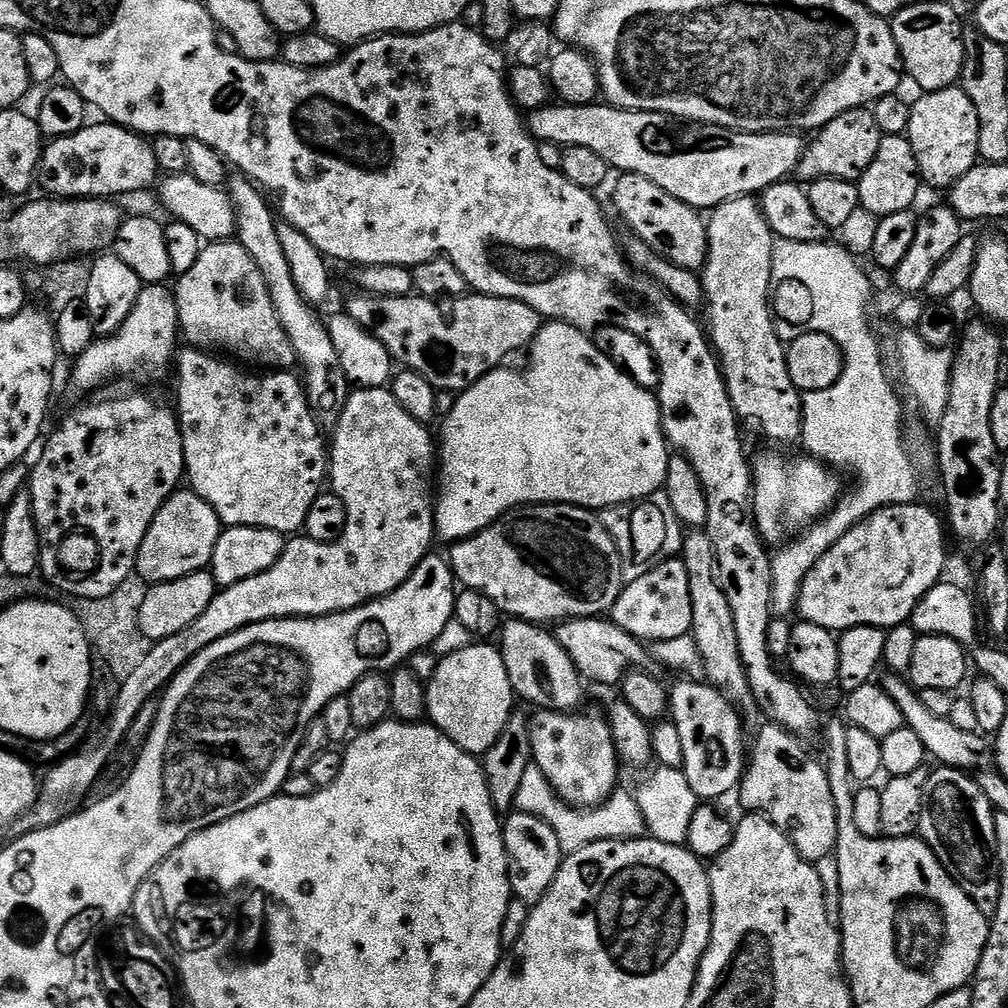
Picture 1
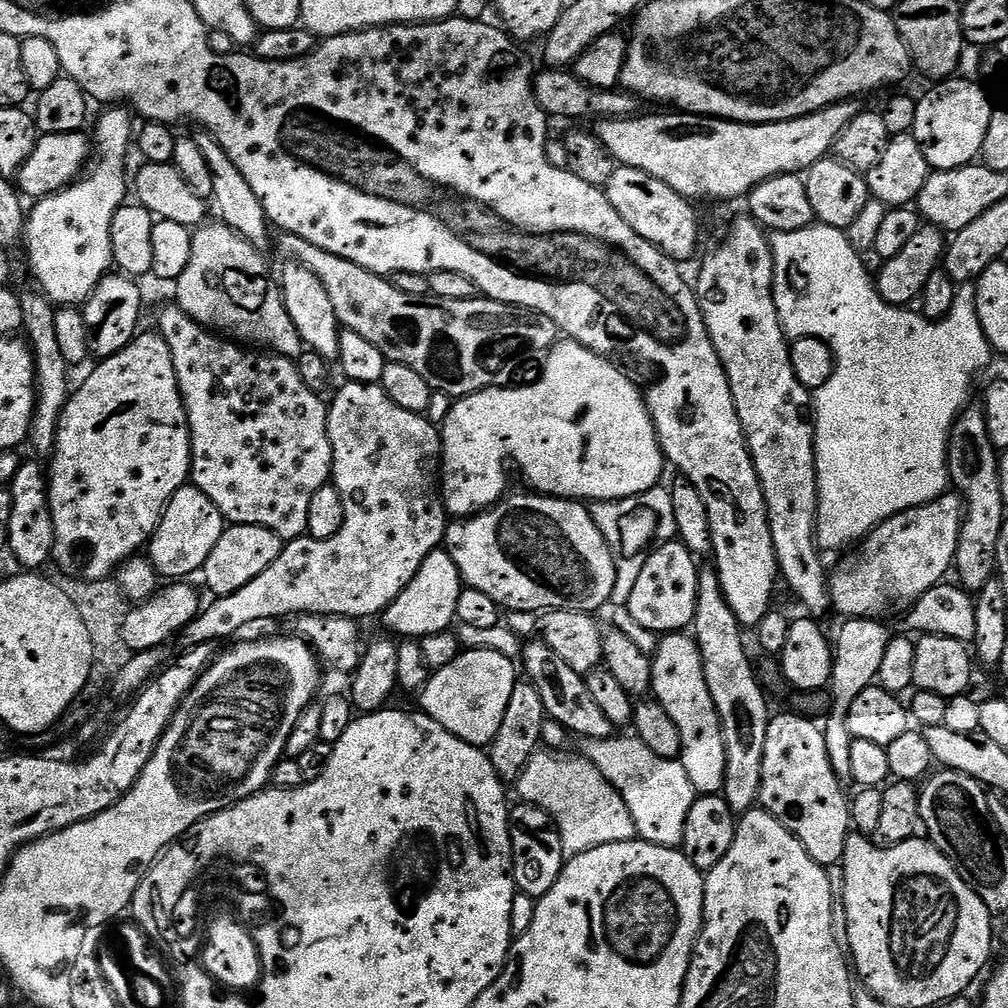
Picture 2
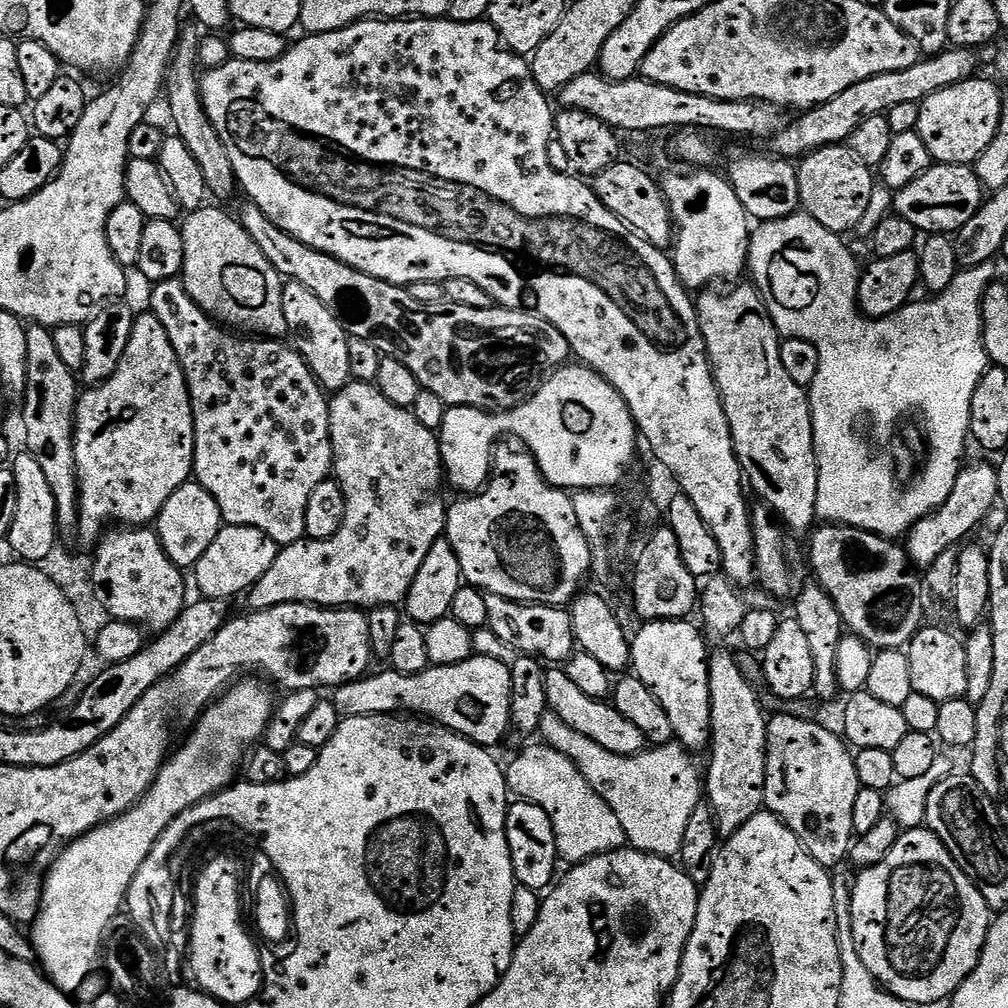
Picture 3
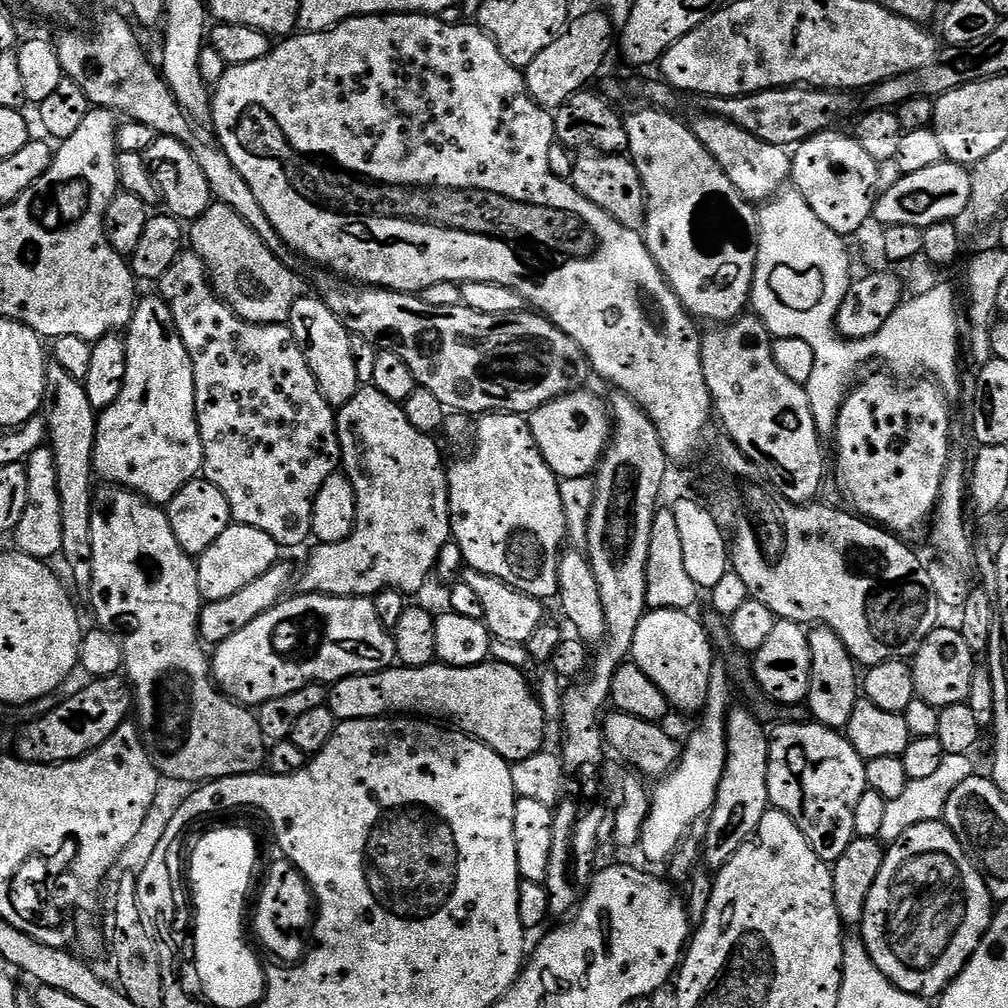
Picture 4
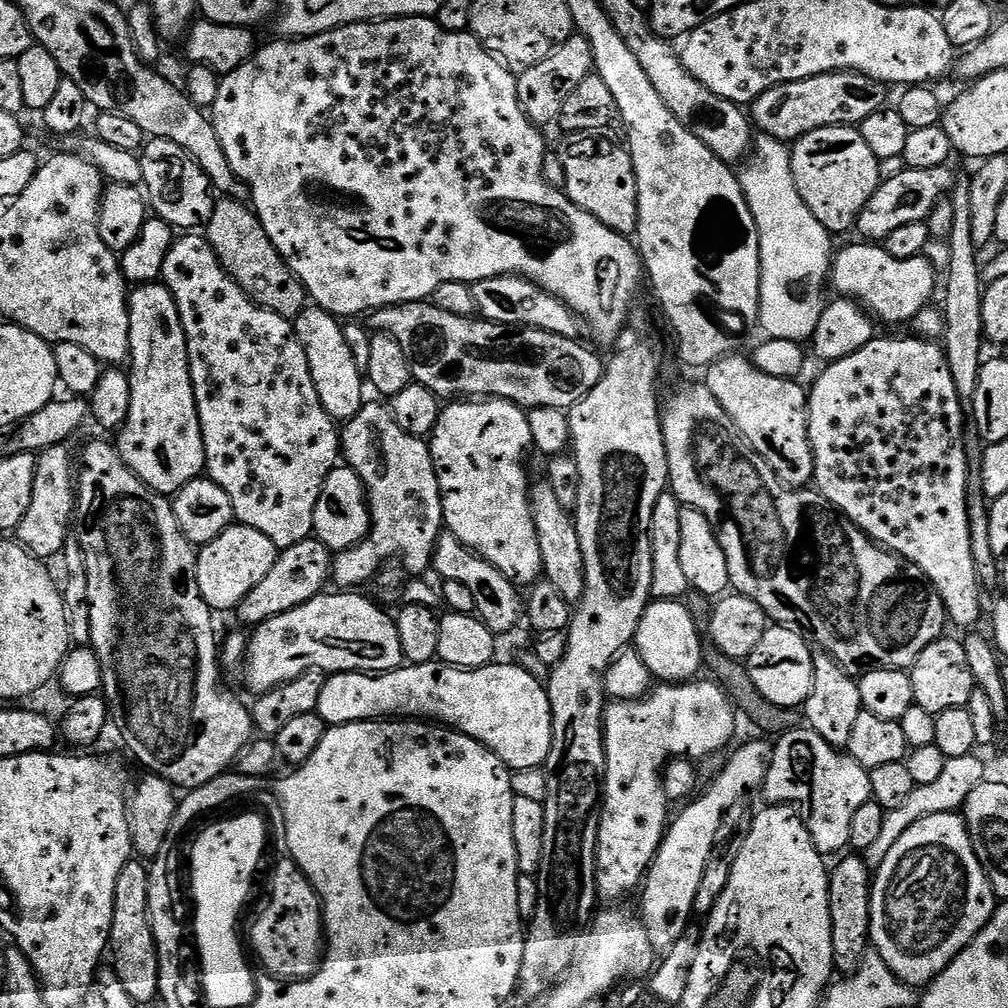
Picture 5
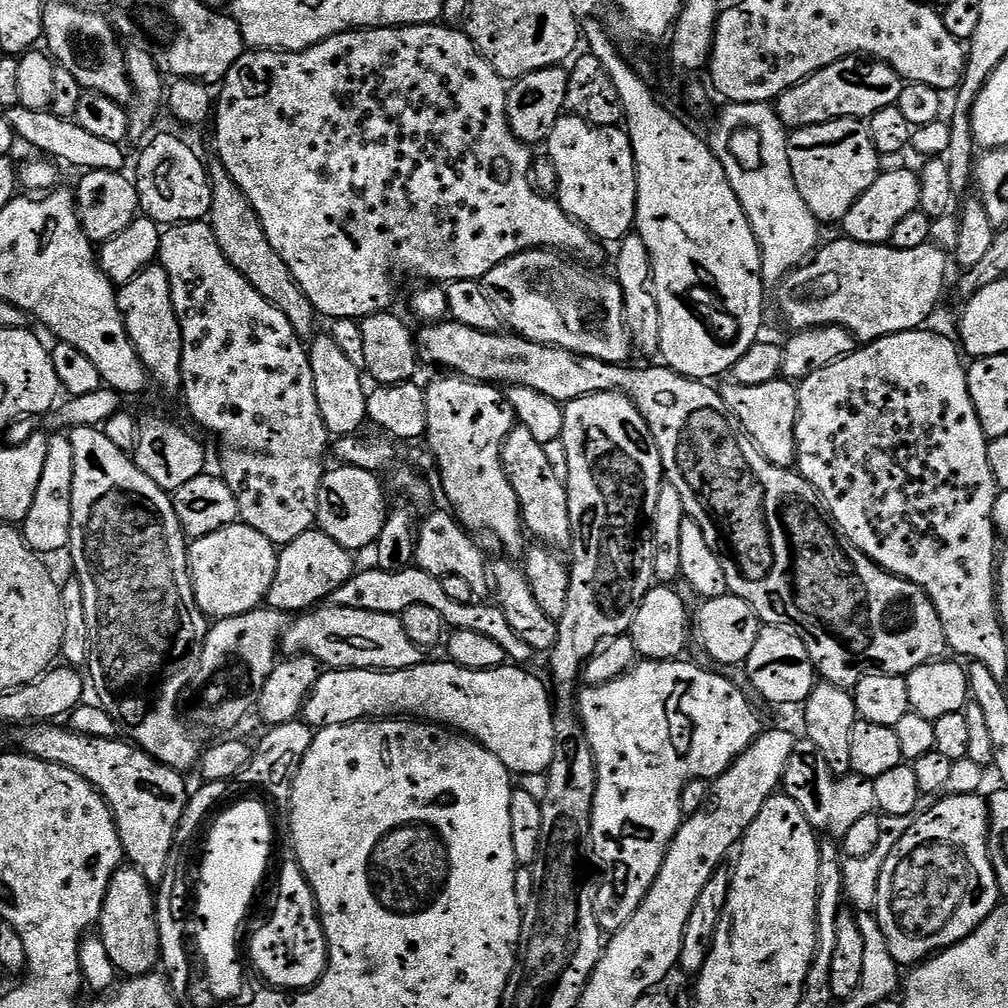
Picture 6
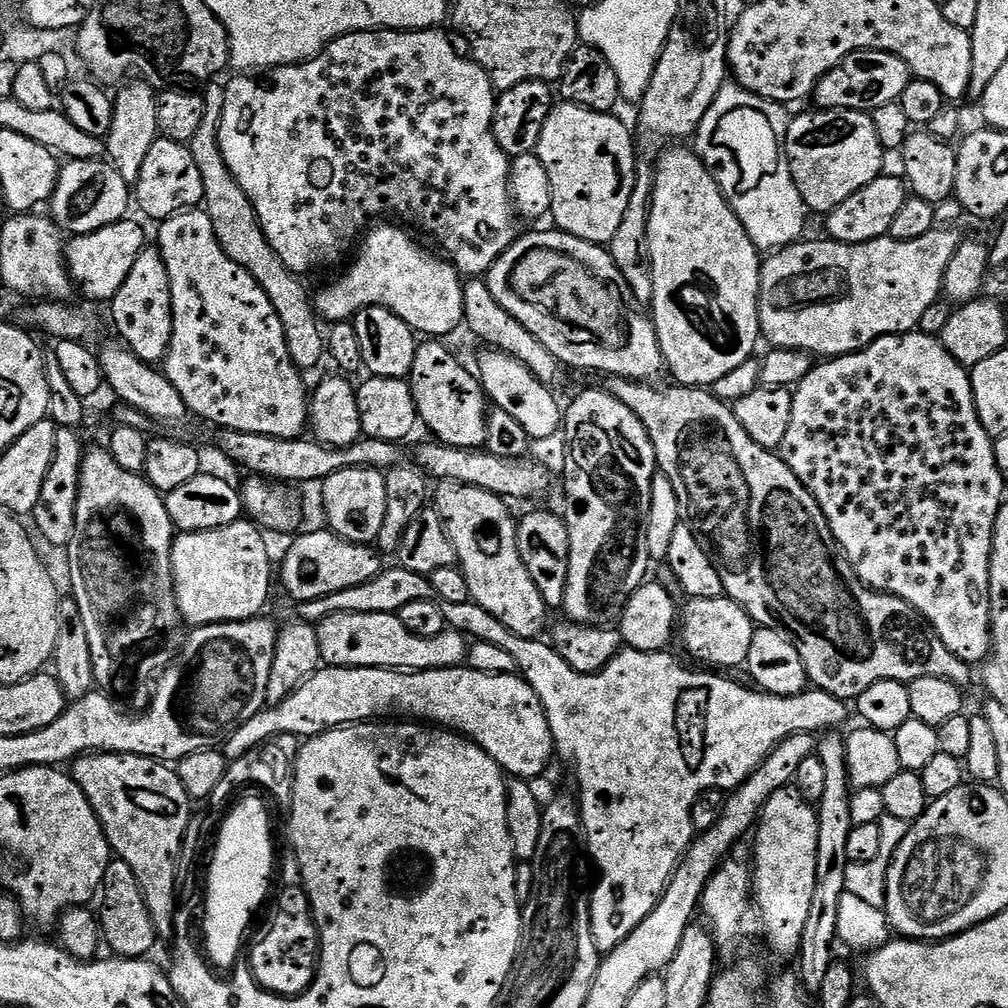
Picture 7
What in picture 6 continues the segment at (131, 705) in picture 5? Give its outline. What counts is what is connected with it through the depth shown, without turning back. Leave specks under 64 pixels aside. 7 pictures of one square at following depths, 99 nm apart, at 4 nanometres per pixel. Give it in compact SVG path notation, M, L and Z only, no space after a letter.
M103 427L73 428L67 433L67 437L74 458L70 542L67 551L72 552L72 564L76 567L74 576L82 586L82 602L86 606L86 626L90 626L90 658L86 665L86 672L90 677L91 691L92 688L96 691L97 698L95 697L95 699L98 701L99 707L106 710L106 714L116 723L117 729L131 743L143 750L148 756L154 757L158 763L164 764L181 774L188 774L191 768L193 771L199 765L202 744L199 744L196 740L188 740L188 728L180 721L180 712L176 707L180 704L180 695L183 694L184 687L188 683L190 685L193 683L193 670L199 669L202 650L210 627L209 617L205 616L194 598L192 575L188 569L189 537L184 535L184 527L178 522L173 497L160 488L158 482L154 482L154 478L150 478L150 474L142 474L142 470L137 466L135 459L129 453L118 450L118 446L114 446L114 442L110 442L110 438L106 438Z

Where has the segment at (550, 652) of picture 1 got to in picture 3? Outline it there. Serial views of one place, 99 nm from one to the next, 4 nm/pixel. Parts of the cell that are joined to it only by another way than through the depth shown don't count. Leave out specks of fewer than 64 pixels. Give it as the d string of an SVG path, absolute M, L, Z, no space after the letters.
M552 666L544 673L546 678L546 698L550 711L558 716L562 722L566 722L571 730L574 730L579 736L590 738L590 741L604 746L606 750L613 751L614 754L636 756L639 752L645 751L646 741L642 730L622 718L618 710L611 703L601 702L582 694L574 682L570 682L567 671L560 666Z

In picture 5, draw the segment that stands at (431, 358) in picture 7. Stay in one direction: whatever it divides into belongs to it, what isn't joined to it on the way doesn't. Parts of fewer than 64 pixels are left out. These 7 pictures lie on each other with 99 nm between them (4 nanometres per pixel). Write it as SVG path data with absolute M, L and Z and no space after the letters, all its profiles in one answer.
M495 398L445 403L431 432L430 447L442 494L444 528L491 562L511 584L535 584L544 567L528 501L530 479L523 464L528 448L533 447L528 412L511 400Z

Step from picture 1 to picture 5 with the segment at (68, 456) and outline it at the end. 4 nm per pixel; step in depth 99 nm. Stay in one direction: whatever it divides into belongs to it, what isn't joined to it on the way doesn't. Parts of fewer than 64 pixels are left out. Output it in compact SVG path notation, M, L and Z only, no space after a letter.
M163 282L135 285L128 293L130 314L130 408L123 428L119 429L118 451L122 462L142 483L159 496L175 497L192 480L201 479L206 468L206 450L202 442L202 426L194 386L188 369L188 343L182 330L182 318Z

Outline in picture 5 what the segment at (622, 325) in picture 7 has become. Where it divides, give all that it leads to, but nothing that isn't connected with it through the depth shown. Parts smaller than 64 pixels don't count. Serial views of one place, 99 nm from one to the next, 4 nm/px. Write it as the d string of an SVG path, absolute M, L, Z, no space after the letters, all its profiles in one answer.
M495 276L471 285L471 290L476 312L483 319L499 324L515 324L518 328L546 330L571 340L581 335L582 324L576 313L569 310L559 298L551 296L545 288L538 287L533 280L526 280L523 276Z

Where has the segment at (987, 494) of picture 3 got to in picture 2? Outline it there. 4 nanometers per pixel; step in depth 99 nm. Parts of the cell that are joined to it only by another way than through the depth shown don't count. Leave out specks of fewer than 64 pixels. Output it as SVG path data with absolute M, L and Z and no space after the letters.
M945 494L879 524L864 537L855 549L857 552L836 573L831 573L828 585L831 607L837 608L844 618L880 618L895 604L911 605L926 590L941 583L953 567L961 519L959 495Z

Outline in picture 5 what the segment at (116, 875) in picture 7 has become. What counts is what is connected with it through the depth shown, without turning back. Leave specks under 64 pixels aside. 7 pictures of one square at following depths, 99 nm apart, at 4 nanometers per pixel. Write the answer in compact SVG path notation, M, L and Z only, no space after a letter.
M128 861L118 876L118 886L114 886L114 920L110 941L110 960L116 969L126 994L134 998L138 1006L156 1000L159 993L159 956L148 915L148 873L149 869L141 861Z

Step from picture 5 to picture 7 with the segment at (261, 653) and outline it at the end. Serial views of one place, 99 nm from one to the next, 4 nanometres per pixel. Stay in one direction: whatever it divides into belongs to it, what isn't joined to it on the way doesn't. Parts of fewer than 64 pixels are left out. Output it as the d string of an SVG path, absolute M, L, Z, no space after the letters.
M339 612L319 621L320 659L333 668L391 668L424 672L428 668L458 668L467 661L469 637L445 630L434 638L418 638L402 626L396 614L350 614Z

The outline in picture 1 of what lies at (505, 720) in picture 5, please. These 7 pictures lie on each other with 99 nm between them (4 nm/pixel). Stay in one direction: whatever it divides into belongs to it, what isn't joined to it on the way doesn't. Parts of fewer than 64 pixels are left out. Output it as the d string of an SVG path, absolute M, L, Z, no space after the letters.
M473 642L468 648L443 657L432 680L427 681L427 719L445 732L462 750L477 758L498 742L498 734L514 711L514 693L499 647Z

